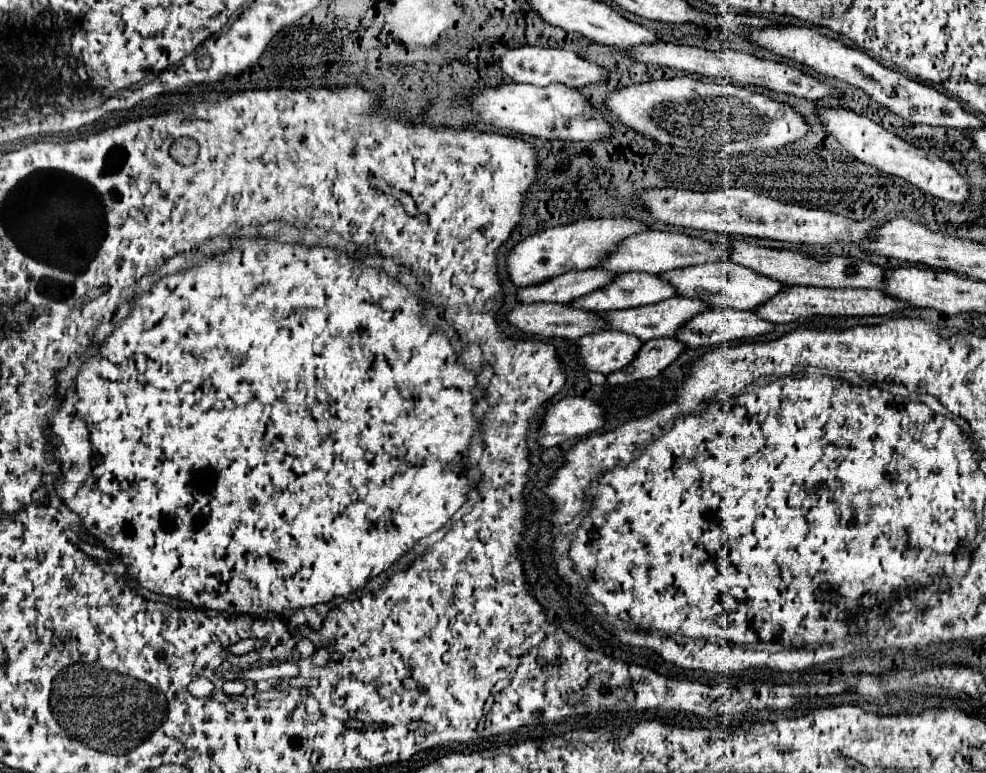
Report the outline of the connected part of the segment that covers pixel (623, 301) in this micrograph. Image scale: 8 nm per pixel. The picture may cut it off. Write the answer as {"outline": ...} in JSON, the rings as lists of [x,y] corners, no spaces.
{"outline":[[[628,272],[620,274],[608,288],[588,294],[576,302],[576,308],[606,312],[606,306],[646,306],[678,296],[676,288],[656,274]]]}

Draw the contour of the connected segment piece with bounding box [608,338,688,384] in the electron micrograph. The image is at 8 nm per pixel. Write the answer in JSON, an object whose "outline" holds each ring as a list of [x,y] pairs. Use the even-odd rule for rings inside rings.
{"outline":[[[656,338],[644,342],[634,362],[628,368],[608,374],[610,384],[628,384],[636,380],[646,380],[658,376],[664,368],[668,368],[688,346],[676,338]]]}

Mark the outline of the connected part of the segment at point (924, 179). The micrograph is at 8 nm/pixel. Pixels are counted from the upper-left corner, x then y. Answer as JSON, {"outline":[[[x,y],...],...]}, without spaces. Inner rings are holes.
{"outline":[[[820,108],[820,118],[826,124],[826,130],[830,136],[834,136],[848,152],[852,152],[858,160],[876,166],[878,170],[886,172],[886,174],[894,174],[904,178],[906,182],[918,186],[920,190],[948,200],[948,202],[964,202],[970,198],[970,186],[968,182],[942,158],[938,158],[936,154],[930,154],[922,148],[914,148],[912,144],[904,142],[902,138],[886,132],[880,124],[872,122],[866,116],[858,116],[852,110],[844,110],[844,108]]]}

